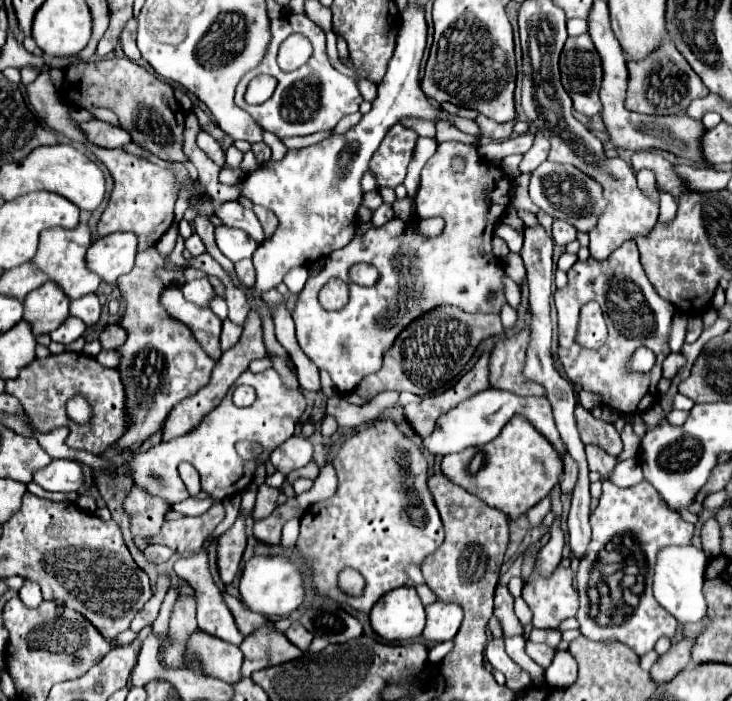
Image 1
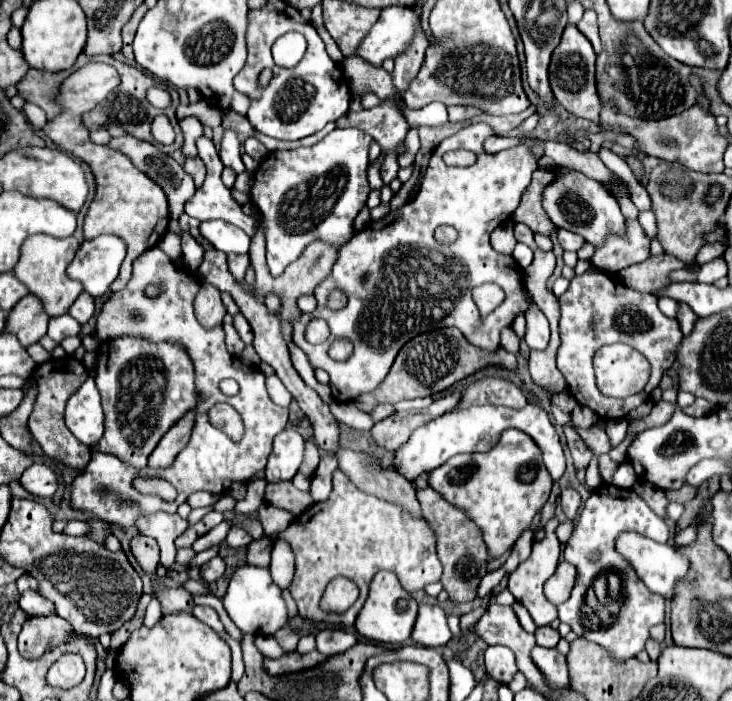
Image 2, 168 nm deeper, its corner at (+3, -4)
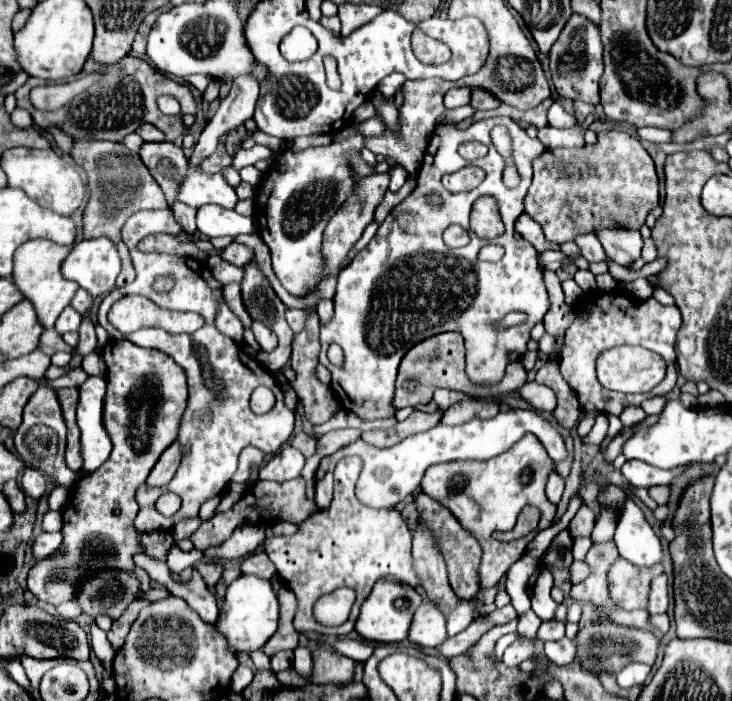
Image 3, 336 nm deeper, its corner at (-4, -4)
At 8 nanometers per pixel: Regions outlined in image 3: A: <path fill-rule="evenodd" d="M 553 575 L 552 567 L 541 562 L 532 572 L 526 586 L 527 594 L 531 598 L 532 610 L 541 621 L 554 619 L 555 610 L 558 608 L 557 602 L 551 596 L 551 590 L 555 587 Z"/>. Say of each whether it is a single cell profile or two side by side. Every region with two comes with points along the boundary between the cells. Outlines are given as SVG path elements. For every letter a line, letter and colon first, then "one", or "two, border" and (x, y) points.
A: one

